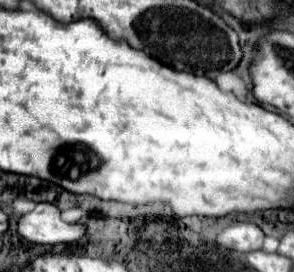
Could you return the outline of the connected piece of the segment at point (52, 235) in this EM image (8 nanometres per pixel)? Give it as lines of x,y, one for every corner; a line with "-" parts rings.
39,202
31,212
17,220
17,232
35,244
69,244
77,242
85,234
83,224
67,224
61,218
61,210
53,204

